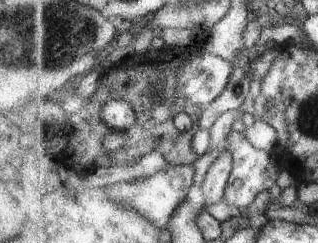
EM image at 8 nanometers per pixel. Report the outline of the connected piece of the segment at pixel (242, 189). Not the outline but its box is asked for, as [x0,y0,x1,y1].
[226,128,280,210]

